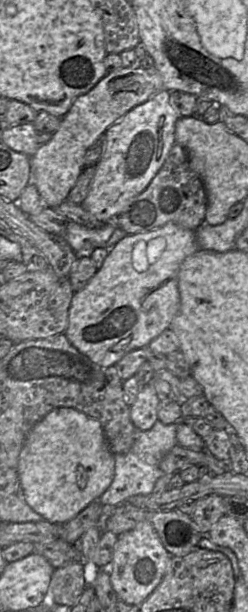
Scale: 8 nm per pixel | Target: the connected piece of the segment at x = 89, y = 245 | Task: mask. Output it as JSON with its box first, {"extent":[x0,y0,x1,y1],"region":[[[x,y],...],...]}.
{"extent":[62,221,116,257],"region":[[[69,221],[62,236],[78,257],[90,255],[96,248],[107,248],[107,242],[116,230],[115,222],[103,223],[100,227],[88,228]]]}

